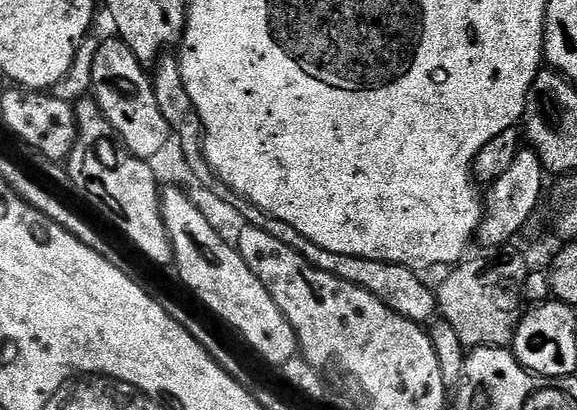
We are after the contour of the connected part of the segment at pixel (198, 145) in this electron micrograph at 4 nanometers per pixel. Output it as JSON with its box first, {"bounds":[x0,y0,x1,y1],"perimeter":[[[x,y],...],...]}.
{"bounds":[150,52,438,324],"perimeter":[[[170,52],[160,55],[154,63],[150,77],[154,88],[154,100],[158,100],[158,112],[166,116],[166,124],[169,131],[174,135],[174,142],[180,145],[180,150],[184,153],[184,162],[188,165],[188,170],[217,198],[220,202],[225,202],[234,213],[241,219],[241,223],[262,228],[262,232],[267,232],[269,236],[274,236],[274,240],[282,240],[286,248],[294,248],[302,260],[314,264],[322,272],[330,272],[330,276],[338,276],[338,280],[346,280],[346,284],[354,284],[382,300],[398,316],[402,316],[411,322],[428,324],[437,317],[438,307],[436,304],[436,290],[427,286],[425,279],[411,266],[399,266],[393,262],[383,262],[382,260],[366,260],[362,256],[345,256],[343,252],[330,252],[326,248],[318,248],[314,240],[306,240],[298,228],[291,224],[286,224],[286,220],[278,220],[278,216],[270,216],[262,212],[250,200],[246,200],[238,192],[234,192],[226,185],[219,176],[210,168],[210,164],[204,155],[204,125],[198,116],[198,108],[194,108],[194,100],[190,100],[190,92],[186,92],[186,84],[182,84],[182,72],[180,70],[179,59]]]}

